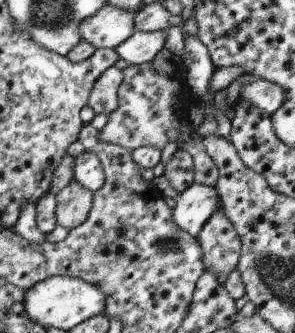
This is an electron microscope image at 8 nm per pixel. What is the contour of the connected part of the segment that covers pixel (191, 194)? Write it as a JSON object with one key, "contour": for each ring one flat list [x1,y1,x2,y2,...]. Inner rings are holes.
{"contour":[[196,181,189,185,176,201,173,219,184,231,195,236,202,233,206,223,222,207,218,188]]}

